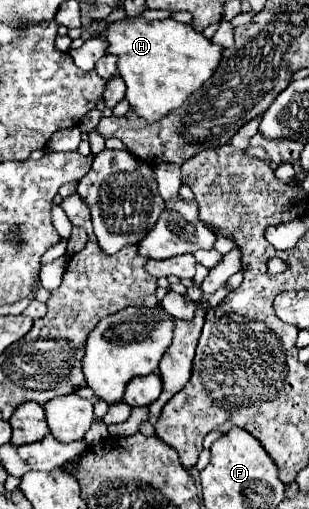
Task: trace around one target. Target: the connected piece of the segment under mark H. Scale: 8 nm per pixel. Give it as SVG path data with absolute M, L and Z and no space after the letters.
M143 17L123 19L111 23L107 29L107 53L119 57L119 75L123 77L127 91L125 101L147 123L157 123L169 111L179 109L193 91L199 91L203 83L217 71L223 55L223 47L211 39L193 31L191 25L175 19L145 21Z

